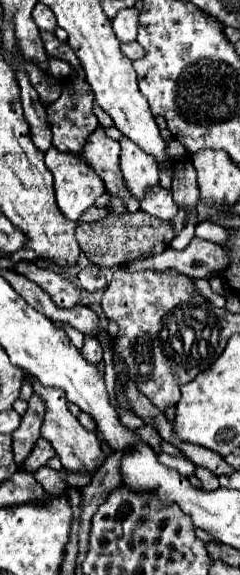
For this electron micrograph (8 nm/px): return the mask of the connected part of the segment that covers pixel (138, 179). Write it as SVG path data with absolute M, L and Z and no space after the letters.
M123 137L121 141L121 171L125 177L125 187L133 193L135 199L141 199L145 191L159 183L159 167L153 155L145 155L131 139Z

